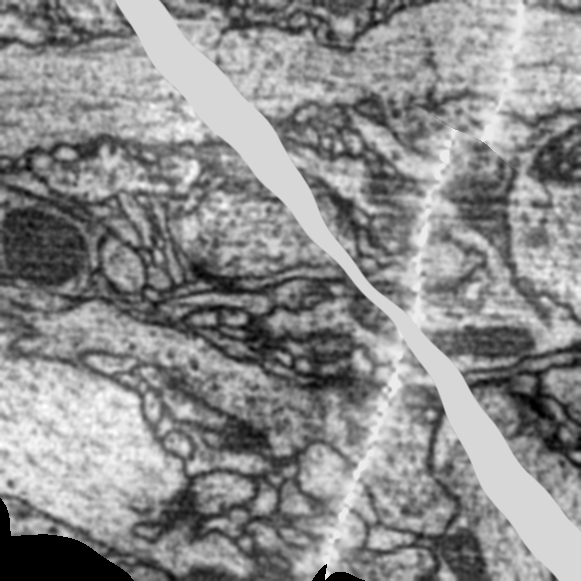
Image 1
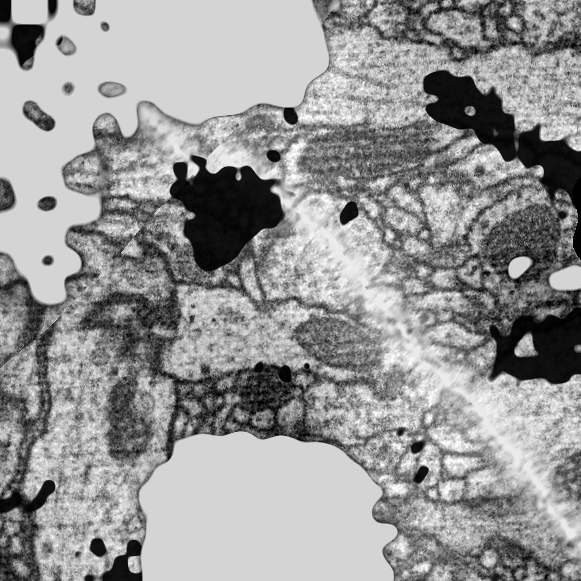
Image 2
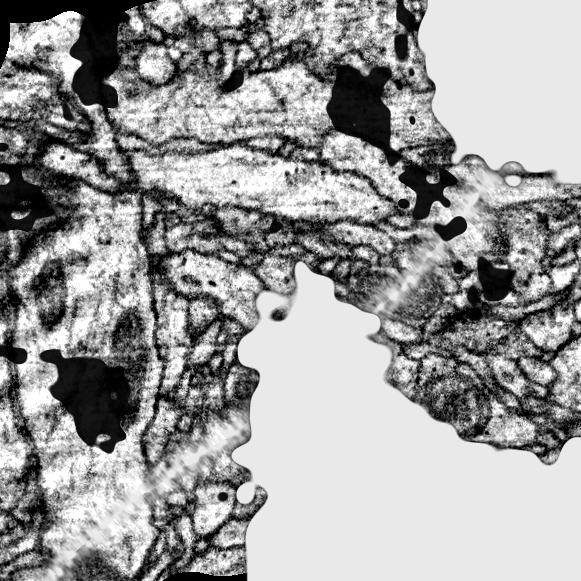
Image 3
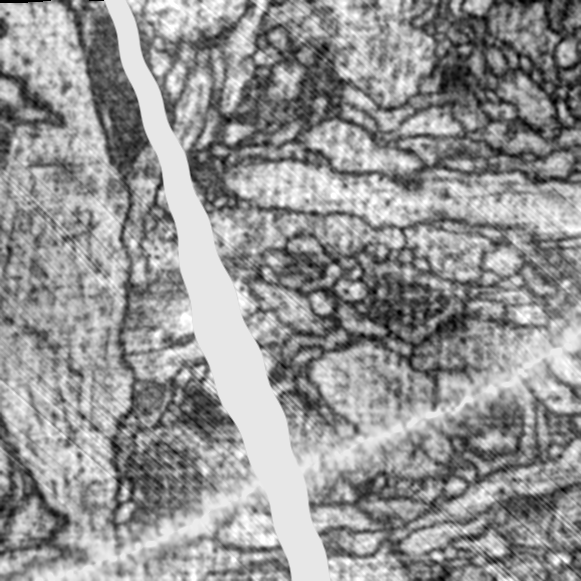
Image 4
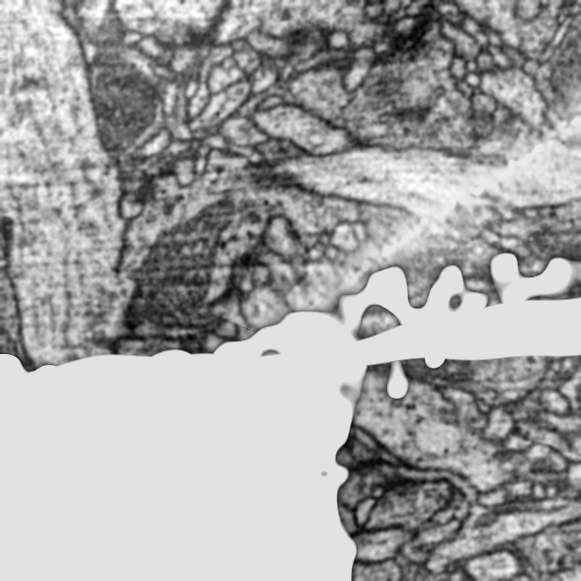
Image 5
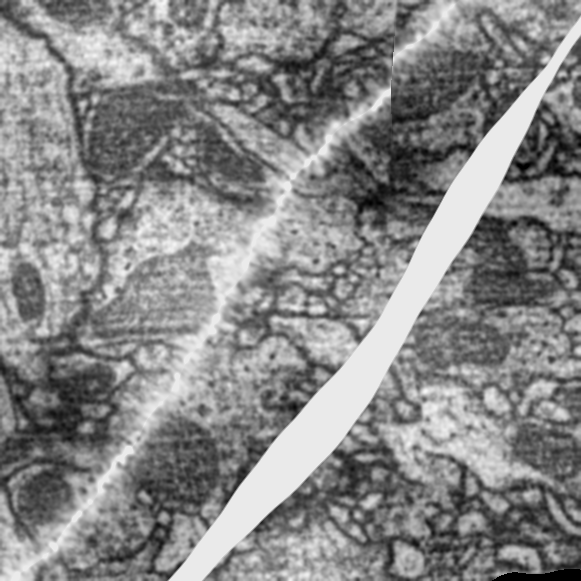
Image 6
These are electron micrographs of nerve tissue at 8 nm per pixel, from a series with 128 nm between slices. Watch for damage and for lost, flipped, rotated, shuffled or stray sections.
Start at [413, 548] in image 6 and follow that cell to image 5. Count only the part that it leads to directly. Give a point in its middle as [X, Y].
[376, 546]

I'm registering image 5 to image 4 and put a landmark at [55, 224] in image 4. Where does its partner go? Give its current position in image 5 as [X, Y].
[48, 200]

